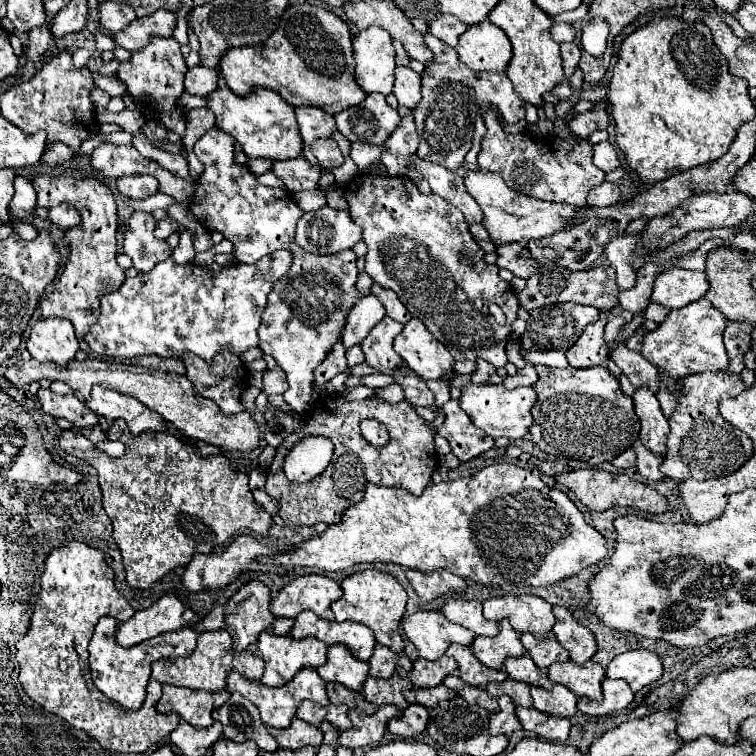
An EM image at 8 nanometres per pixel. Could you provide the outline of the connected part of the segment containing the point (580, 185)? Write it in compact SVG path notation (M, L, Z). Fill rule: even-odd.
M486 114L484 122L486 134L478 152L478 164L482 170L500 172L508 188L516 192L548 202L586 204L588 192L606 180L606 174L592 164L592 144L588 140L578 140L574 136L566 140L560 136L534 140L524 132L508 134L492 114Z

